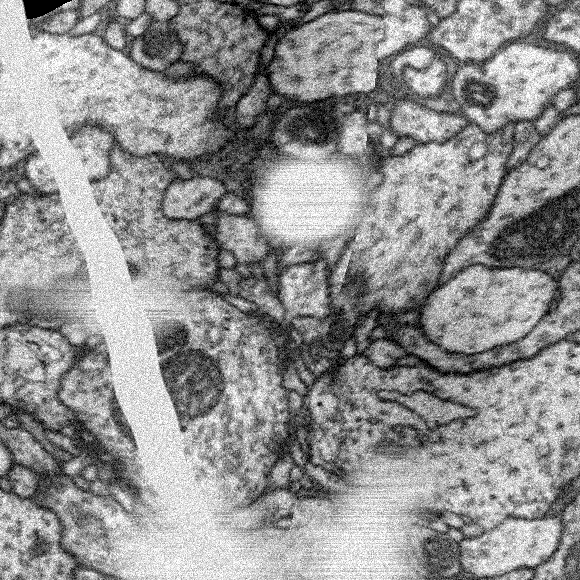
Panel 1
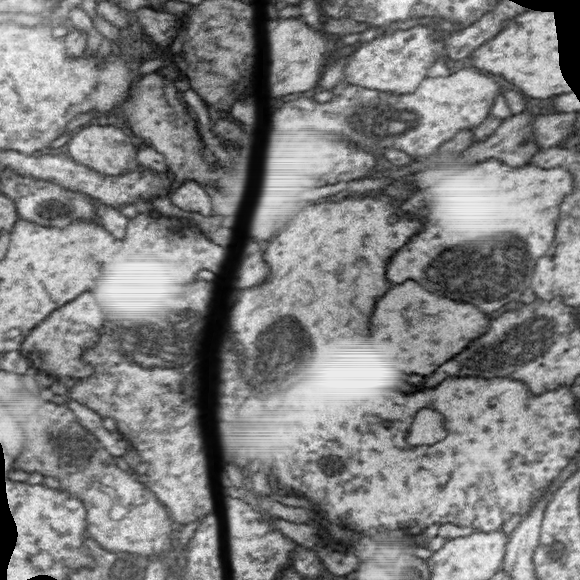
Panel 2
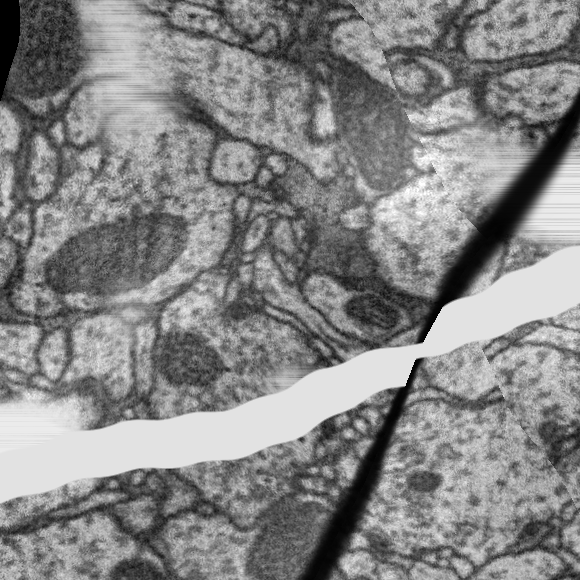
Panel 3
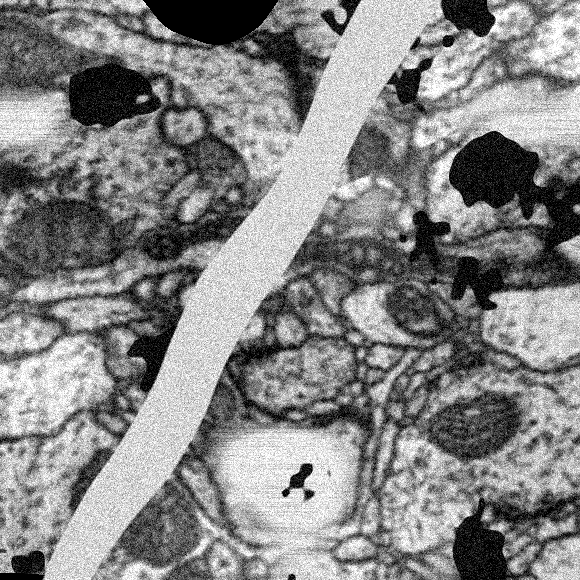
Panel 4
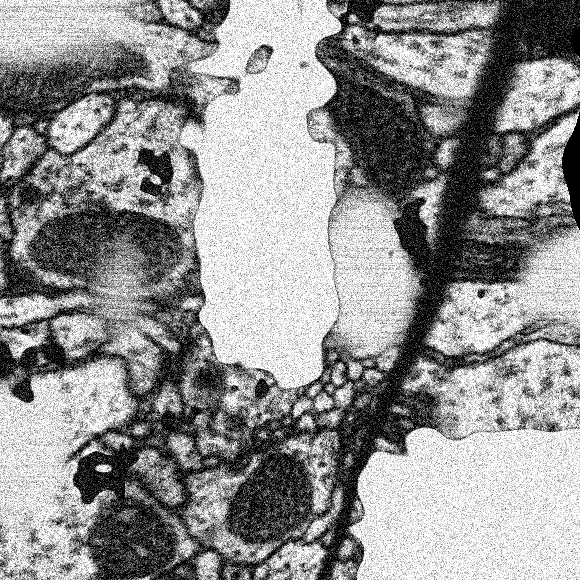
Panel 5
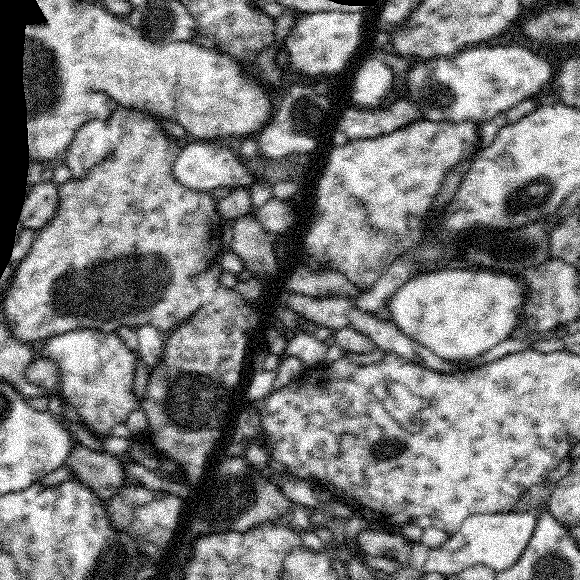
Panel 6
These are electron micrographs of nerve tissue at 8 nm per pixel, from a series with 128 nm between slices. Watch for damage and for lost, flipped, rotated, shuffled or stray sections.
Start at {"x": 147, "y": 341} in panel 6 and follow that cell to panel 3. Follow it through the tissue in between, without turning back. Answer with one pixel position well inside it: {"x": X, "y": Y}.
{"x": 145, "y": 332}

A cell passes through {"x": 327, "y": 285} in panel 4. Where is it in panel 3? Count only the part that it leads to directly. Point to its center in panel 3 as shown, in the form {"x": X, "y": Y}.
{"x": 281, "y": 235}

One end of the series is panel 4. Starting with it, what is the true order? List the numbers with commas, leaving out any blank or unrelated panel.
4, 5, 3, 6, 1, 2

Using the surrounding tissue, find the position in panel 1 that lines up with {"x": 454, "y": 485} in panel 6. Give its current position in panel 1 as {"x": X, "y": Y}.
{"x": 487, "y": 484}

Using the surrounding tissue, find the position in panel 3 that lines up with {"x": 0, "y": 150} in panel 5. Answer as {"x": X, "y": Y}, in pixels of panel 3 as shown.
{"x": 21, "y": 143}

